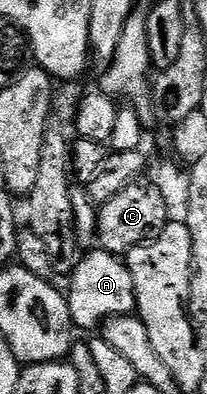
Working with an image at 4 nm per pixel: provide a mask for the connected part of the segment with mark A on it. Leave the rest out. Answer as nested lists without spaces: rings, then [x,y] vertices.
[[[101,248],[83,253],[73,274],[69,275],[68,282],[70,319],[79,331],[90,330],[93,326],[95,329],[110,318],[121,318],[135,313],[136,292],[132,284],[132,272],[117,254],[110,254]]]

